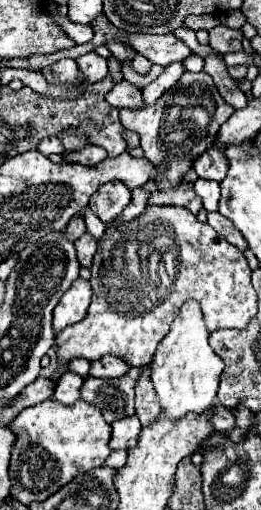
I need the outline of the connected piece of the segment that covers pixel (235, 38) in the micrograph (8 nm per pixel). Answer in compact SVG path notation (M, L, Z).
M218 25L214 29L208 31L210 35L210 47L222 55L226 53L234 53L234 51L242 51L242 31L238 29L230 29L226 25Z

